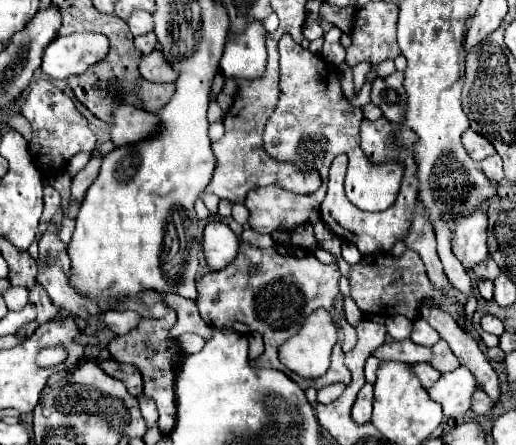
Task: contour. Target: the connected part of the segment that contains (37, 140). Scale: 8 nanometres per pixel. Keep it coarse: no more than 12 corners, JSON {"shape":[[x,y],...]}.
{"shape":[[47,79],[31,83],[21,115],[43,177],[97,145],[75,103]]}

